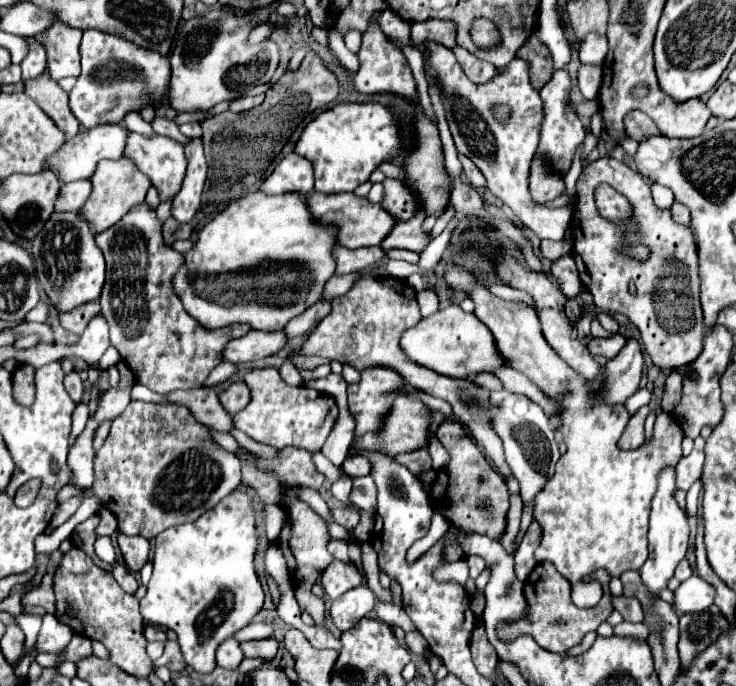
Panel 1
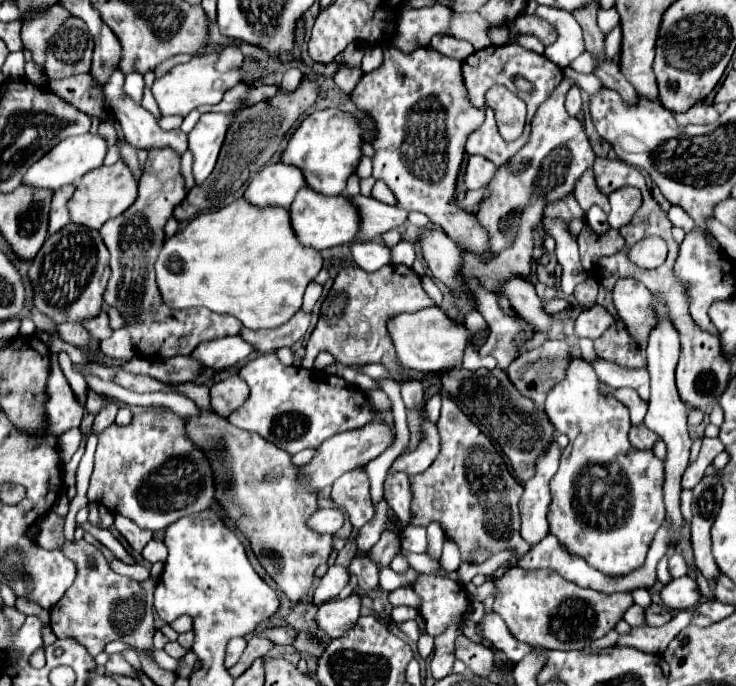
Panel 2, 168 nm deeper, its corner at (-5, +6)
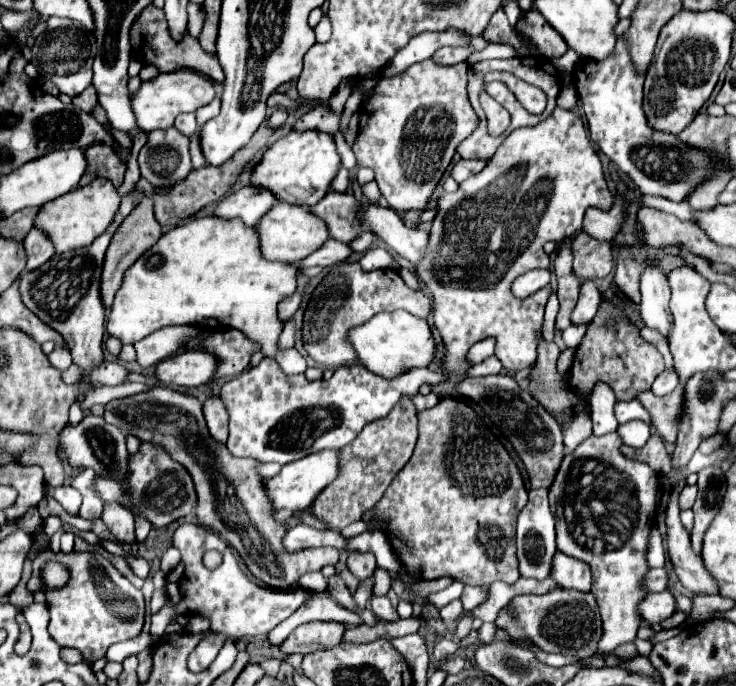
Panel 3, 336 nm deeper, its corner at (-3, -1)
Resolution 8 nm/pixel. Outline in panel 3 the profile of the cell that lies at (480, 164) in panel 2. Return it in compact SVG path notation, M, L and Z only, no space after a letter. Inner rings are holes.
M458 160L450 172L450 176L456 180L456 182L464 182L468 176L480 172L484 168L484 160Z

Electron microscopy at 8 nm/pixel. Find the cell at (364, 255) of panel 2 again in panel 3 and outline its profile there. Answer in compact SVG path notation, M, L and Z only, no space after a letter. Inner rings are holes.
M326 240L316 252L312 252L310 256L306 256L304 260L292 262L290 266L294 268L312 268L312 266L332 266L338 262L348 260L348 256L352 254L352 248L340 240Z

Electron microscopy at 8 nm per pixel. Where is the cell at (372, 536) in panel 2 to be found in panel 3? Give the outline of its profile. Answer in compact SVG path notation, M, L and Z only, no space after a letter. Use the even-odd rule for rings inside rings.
M370 552L368 554L350 554L348 560L346 560L346 566L356 576L358 582L364 582L374 574L376 560L374 560L374 556Z

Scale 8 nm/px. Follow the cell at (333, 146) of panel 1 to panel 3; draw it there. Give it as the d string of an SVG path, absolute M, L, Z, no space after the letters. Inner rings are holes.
M316 130L290 132L288 136L278 138L264 152L262 160L254 164L250 174L250 186L272 192L272 196L276 196L276 200L280 202L288 202L294 206L312 206L326 196L330 182L340 168L340 156L330 134Z

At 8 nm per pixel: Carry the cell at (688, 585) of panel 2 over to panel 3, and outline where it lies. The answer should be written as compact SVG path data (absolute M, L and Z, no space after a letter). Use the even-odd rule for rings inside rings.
M664 590L664 592L658 592L658 594L648 594L636 608L638 616L642 622L646 624L656 624L656 622L662 622L664 618L668 618L672 612L676 610L676 602L674 602L674 596Z

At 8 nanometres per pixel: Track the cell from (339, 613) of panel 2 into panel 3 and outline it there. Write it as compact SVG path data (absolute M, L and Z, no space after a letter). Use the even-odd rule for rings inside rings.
M308 622L296 628L282 644L284 654L308 654L316 650L330 650L340 644L346 626L332 622Z

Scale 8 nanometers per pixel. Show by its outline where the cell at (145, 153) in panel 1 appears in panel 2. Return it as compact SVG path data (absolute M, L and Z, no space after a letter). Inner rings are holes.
M120 71L114 73L114 77L110 77L110 81L106 83L106 89L104 89L104 97L110 101L110 105L116 109L116 115L118 115L118 121L120 121L120 127L122 127L122 133L124 133L124 141L134 147L136 151L144 149L144 151L152 151L152 149L166 149L170 147L174 153L178 155L184 155L186 149L188 149L188 137L184 137L184 131L180 129L172 129L172 131L164 131L158 121L142 107L134 105L134 101L130 101L130 97L126 97L124 89L124 75Z

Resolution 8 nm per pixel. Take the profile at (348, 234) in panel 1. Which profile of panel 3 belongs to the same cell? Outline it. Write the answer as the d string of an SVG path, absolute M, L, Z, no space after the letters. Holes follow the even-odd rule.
M276 202L254 226L258 232L258 244L264 260L272 262L296 262L320 248L328 240L328 230L324 224L316 224L316 216L310 216L306 208L294 208L292 204Z

